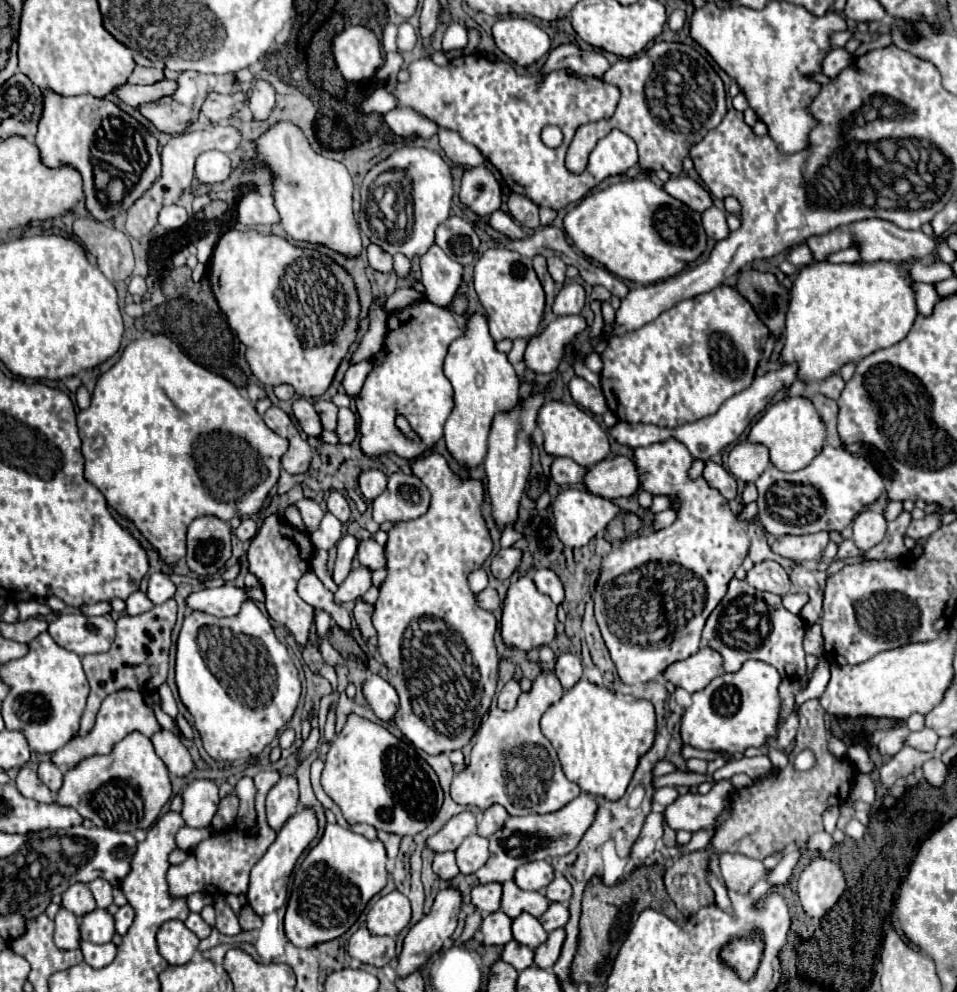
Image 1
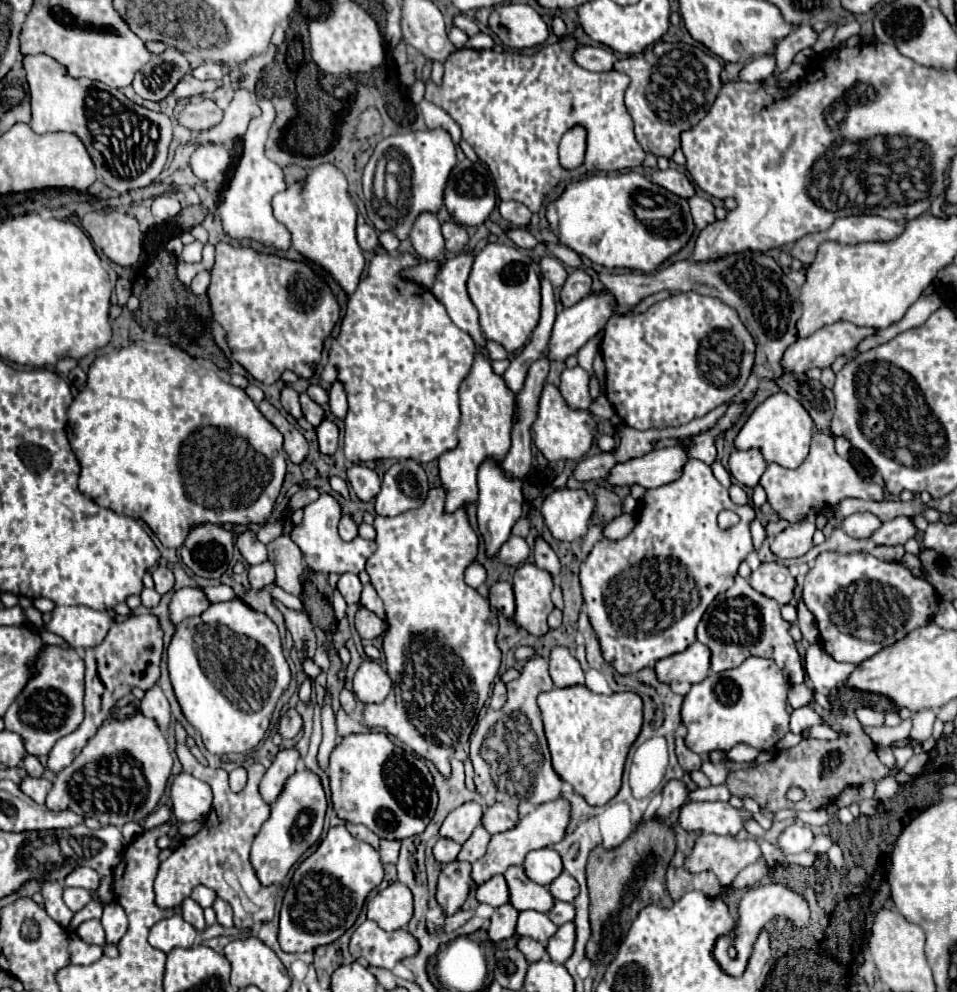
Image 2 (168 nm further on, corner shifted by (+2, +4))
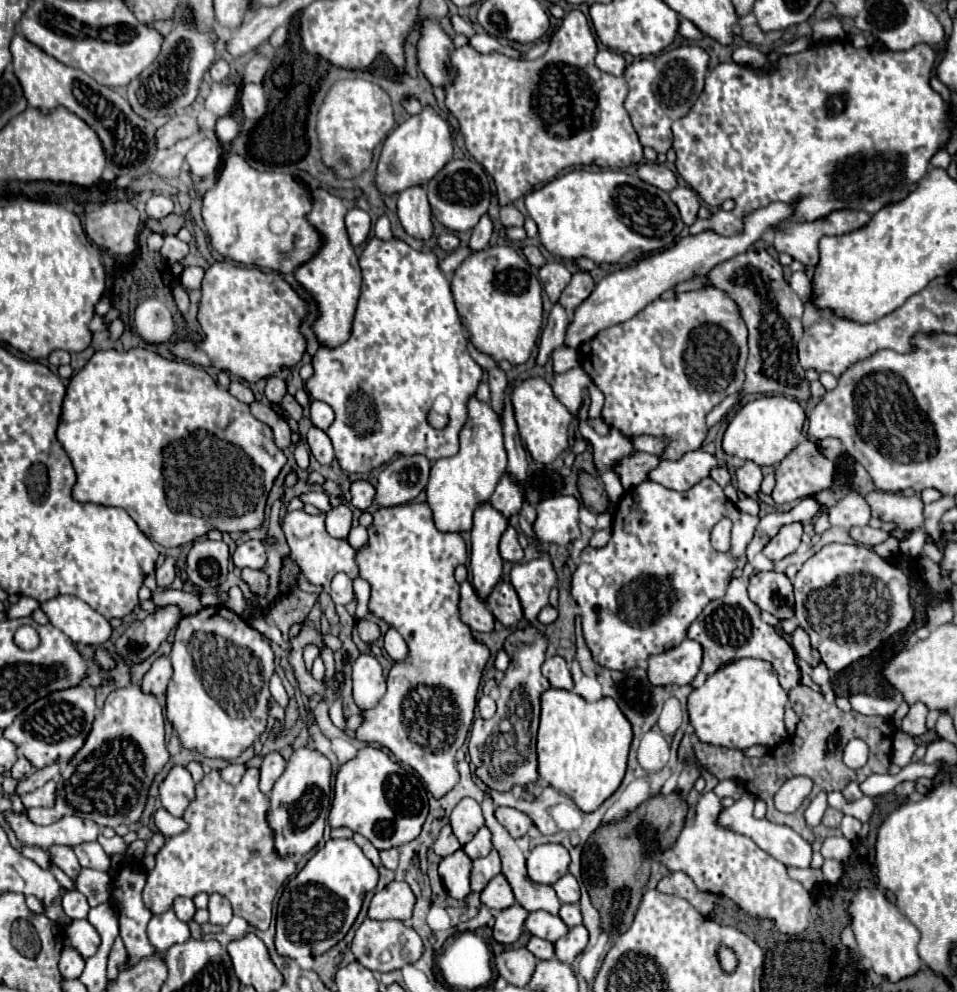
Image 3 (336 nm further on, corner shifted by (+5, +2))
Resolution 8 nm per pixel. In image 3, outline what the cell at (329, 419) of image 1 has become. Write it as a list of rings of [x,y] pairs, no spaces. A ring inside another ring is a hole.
[[[286,394],[286,396],[284,396],[282,406],[290,412],[290,418],[294,418],[296,422],[300,422],[300,420],[302,420],[302,406],[296,402],[296,398],[294,398],[292,394]]]

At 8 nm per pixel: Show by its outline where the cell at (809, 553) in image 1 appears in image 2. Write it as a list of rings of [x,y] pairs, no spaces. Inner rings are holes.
[[[813,522],[789,526],[771,540],[771,552],[777,558],[799,558],[807,554],[807,550],[813,546],[813,532],[815,532]]]

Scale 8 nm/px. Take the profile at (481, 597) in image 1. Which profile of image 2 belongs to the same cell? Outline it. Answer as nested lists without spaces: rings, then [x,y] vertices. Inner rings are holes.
[[[495,582],[489,588],[489,602],[495,606],[503,616],[513,618],[515,614],[515,598],[513,598],[513,586],[509,582]]]

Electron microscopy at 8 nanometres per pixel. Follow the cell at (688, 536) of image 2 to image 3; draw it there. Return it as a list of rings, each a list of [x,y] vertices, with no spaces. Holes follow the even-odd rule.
[[[702,478],[686,492],[668,490],[664,486],[656,486],[656,482],[642,482],[628,490],[618,502],[610,542],[604,548],[584,548],[580,564],[572,576],[572,596],[582,610],[582,630],[594,662],[604,668],[624,672],[636,668],[640,660],[648,660],[654,654],[676,648],[686,638],[688,626],[704,606],[726,594],[732,572],[736,568],[744,568],[746,546],[754,536],[758,520],[758,516],[740,512],[712,478]],[[724,516],[734,522],[732,548],[728,552],[718,552],[710,546],[710,530]],[[590,576],[600,578],[600,586],[590,586]]]

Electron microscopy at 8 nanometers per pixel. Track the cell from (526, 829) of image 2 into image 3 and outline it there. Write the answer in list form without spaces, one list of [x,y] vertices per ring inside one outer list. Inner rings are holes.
[[[492,848],[492,852],[488,856],[474,860],[474,868],[472,868],[472,876],[470,876],[472,890],[482,892],[484,886],[498,874],[500,874],[500,854],[496,848]]]

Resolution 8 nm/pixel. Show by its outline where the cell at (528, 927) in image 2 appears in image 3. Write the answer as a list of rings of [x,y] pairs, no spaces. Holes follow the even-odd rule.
[[[542,910],[530,912],[524,922],[524,928],[532,936],[538,936],[538,938],[544,938],[550,942],[556,942],[558,938],[562,938],[568,932],[568,926],[564,926],[564,922],[558,916],[552,916]]]

